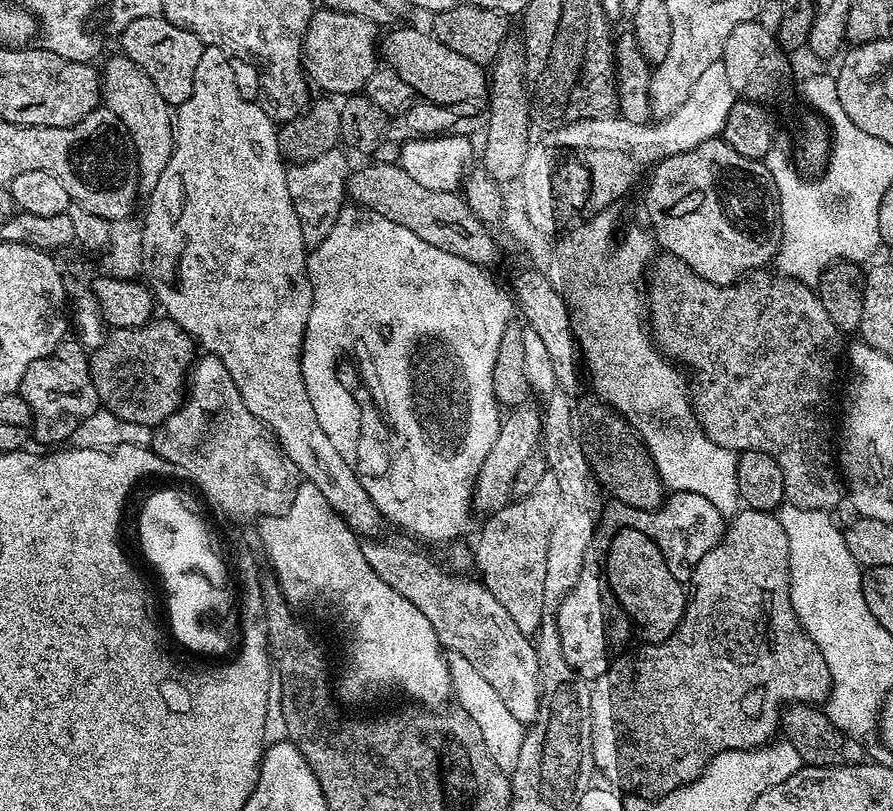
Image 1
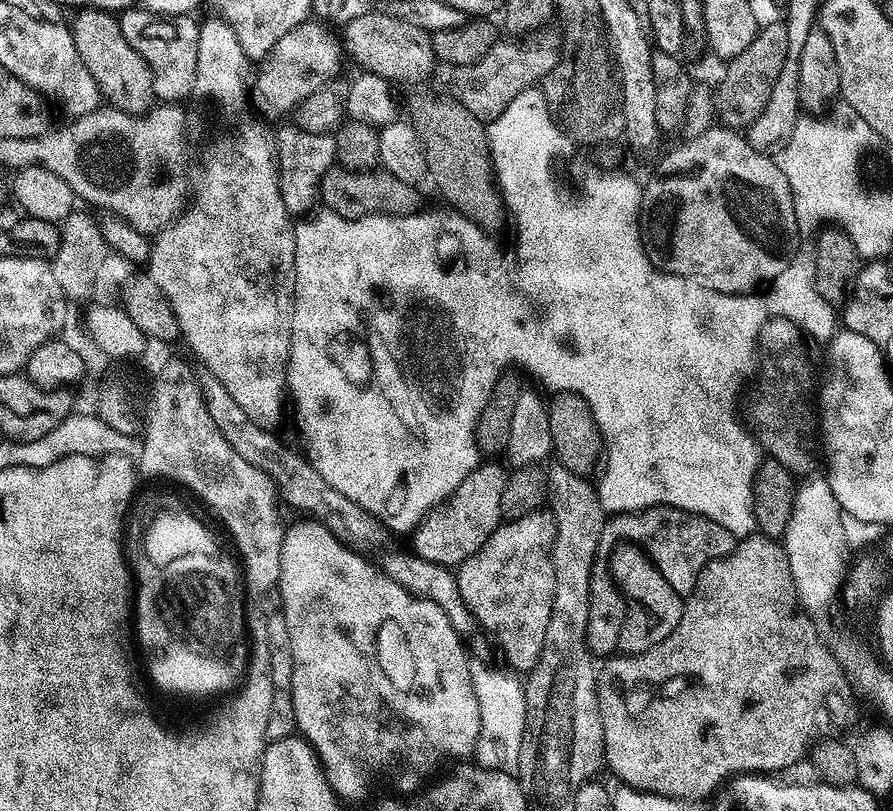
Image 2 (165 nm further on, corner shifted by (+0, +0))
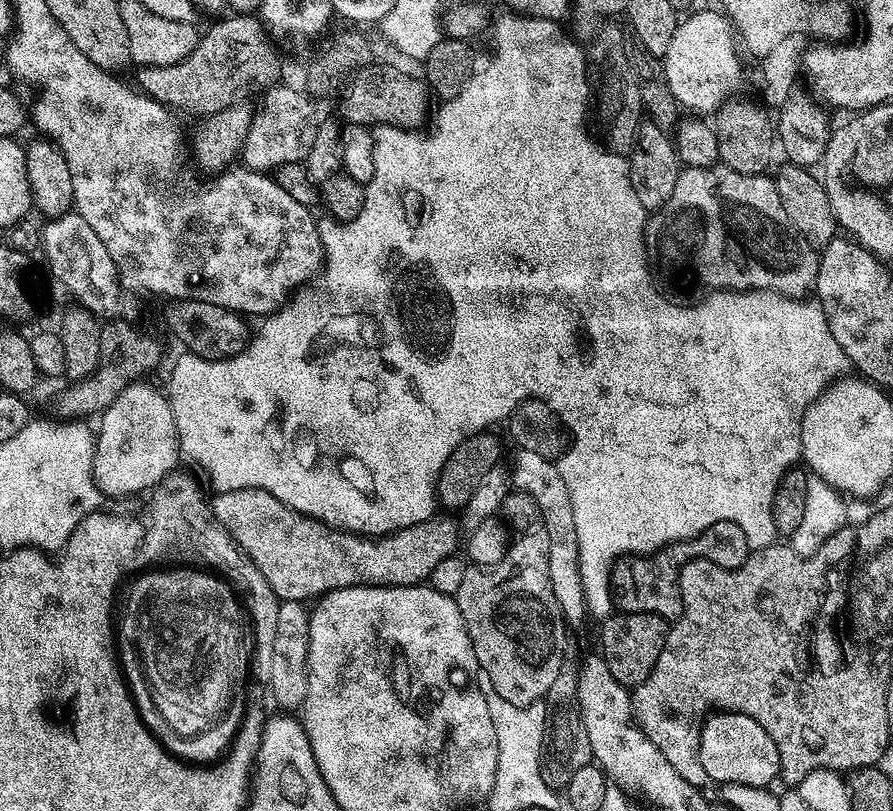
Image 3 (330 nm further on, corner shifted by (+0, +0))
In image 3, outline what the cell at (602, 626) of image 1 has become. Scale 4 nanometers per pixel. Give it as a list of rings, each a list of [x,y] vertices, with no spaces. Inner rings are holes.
[[[714,522],[714,526],[710,526],[693,540],[677,540],[657,552],[637,555],[635,559],[632,556],[622,556],[612,567],[613,605],[621,613],[649,612],[658,614],[669,622],[675,622],[684,612],[680,571],[686,562],[709,560],[723,568],[737,568],[746,562],[749,554],[748,539],[742,526],[734,526],[734,522]]]

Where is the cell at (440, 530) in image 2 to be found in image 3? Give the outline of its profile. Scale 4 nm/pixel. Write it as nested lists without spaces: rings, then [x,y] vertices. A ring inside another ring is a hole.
[[[243,488],[221,492],[220,507],[214,510],[217,524],[224,527],[236,541],[236,547],[244,553],[252,564],[262,570],[262,578],[270,582],[270,590],[280,601],[299,600],[312,602],[339,588],[351,588],[353,584],[367,584],[374,588],[394,588],[406,584],[424,584],[427,576],[443,562],[447,556],[456,552],[460,544],[462,528],[448,516],[433,515],[426,522],[418,522],[414,526],[406,526],[397,532],[389,532],[387,536],[359,536],[356,532],[344,532],[340,528],[332,528],[323,520],[315,520],[274,498],[274,494],[266,494],[266,490]]]

